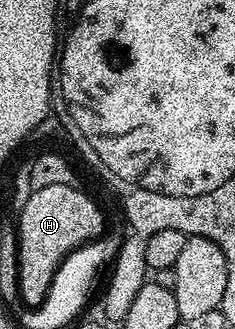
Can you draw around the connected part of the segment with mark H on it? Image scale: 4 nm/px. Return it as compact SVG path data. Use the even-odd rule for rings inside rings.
M55 185L32 190L30 199L19 206L20 223L18 221L18 258L17 287L20 300L25 306L40 306L50 291L54 282L54 275L59 265L76 249L81 248L89 241L95 241L105 232L104 213L83 193L83 188L75 185Z

